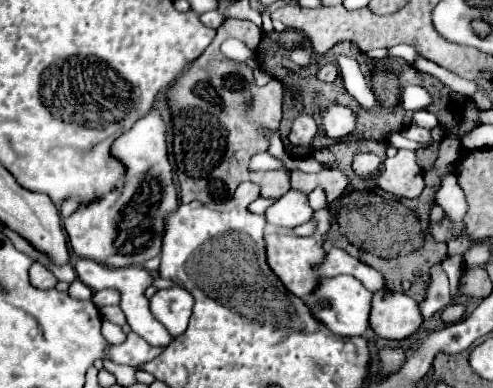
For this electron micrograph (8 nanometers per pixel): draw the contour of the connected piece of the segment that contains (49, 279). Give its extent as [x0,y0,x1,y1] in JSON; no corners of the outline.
[30,265,58,289]

